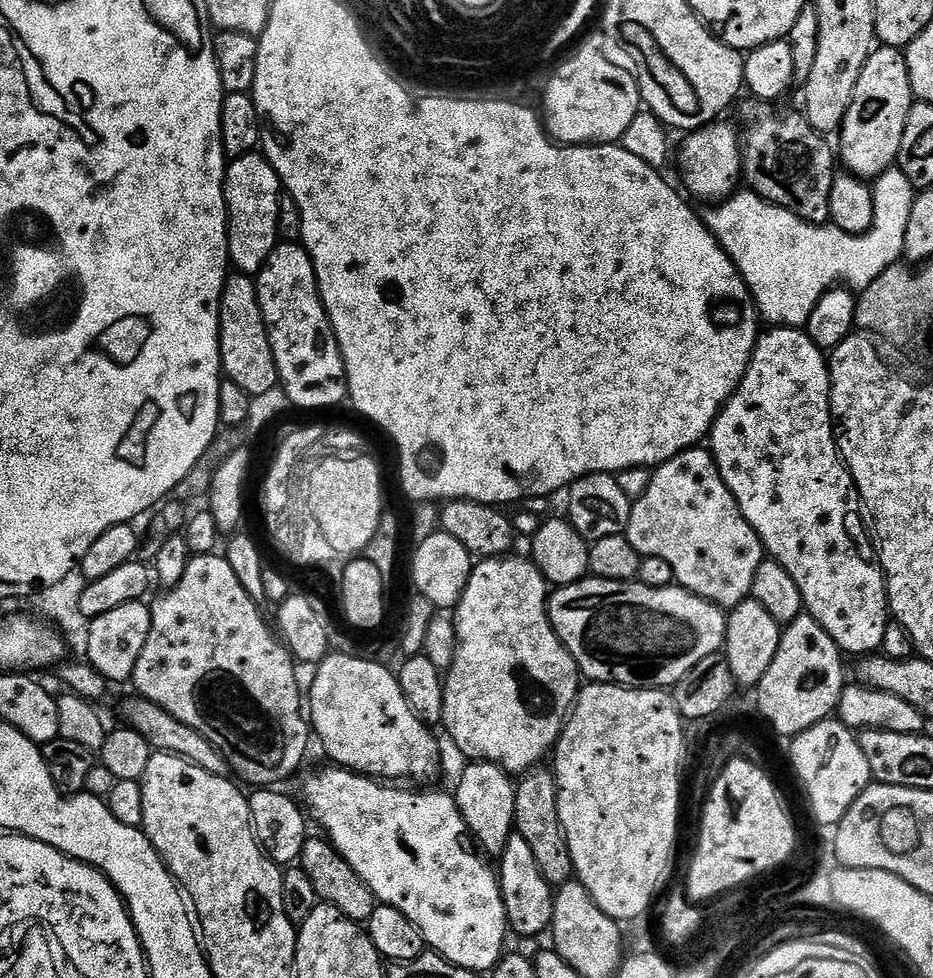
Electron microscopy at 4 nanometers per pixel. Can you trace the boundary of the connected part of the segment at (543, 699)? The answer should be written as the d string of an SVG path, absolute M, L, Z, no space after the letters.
M516 554L497 556L495 560L480 560L475 565L466 582L466 590L462 594L459 604L454 609L456 633L458 634L458 650L454 654L454 662L447 669L444 680L444 719L442 728L448 731L450 739L456 743L456 748L462 755L468 756L469 761L485 760L496 764L509 774L523 774L539 765L544 755L551 753L556 747L556 742L564 730L564 721L568 713L572 711L572 705L576 703L576 697L580 694L582 677L580 668L574 662L574 658L566 650L566 646L558 638L548 620L548 598L550 585L544 579L544 575L537 570L535 564L527 559L519 560Z

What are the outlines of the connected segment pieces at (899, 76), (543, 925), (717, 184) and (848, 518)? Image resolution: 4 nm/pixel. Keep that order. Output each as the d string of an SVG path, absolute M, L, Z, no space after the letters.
M877 47L869 54L858 78L852 105L848 107L844 126L838 133L838 156L851 175L864 182L872 182L899 161L902 134L906 134L906 118L913 103L904 52L898 48Z
M515 834L511 836L498 857L498 863L500 893L509 929L520 938L542 937L543 932L545 935L552 927L556 898L553 885L548 884L546 878L542 878L542 870L538 870L538 862L534 862L534 854L530 851L526 838Z
M724 123L709 124L707 128L693 132L685 139L688 141L680 152L680 172L684 175L689 197L697 196L700 200L712 200L708 202L723 202L741 187L742 140L738 132Z
M772 326L756 341L756 348L752 351L752 357L742 382L736 388L736 393L724 405L724 409L716 417L716 421L712 423L711 440L710 451L712 457L716 460L720 477L724 479L732 497L736 499L736 505L740 508L740 513L746 518L746 522L750 522L750 526L758 534L760 541L764 543L765 553L771 559L779 562L786 570L786 574L790 574L790 578L794 578L798 590L802 593L804 612L809 616L813 616L818 622L818 626L822 626L822 630L826 630L826 634L830 634L830 638L834 638L834 642L840 647L841 653L847 654L849 657L851 657L850 655L856 656L855 658L863 658L869 654L879 653L884 647L884 635L890 623L888 585L884 579L884 570L880 567L877 557L874 555L874 544L870 539L869 529L868 532L864 529L866 516L862 511L862 501L857 493L856 484L852 481L852 475L848 473L848 468L844 464L836 443L834 421L832 419L830 360L825 350L819 348L808 337L804 328Z

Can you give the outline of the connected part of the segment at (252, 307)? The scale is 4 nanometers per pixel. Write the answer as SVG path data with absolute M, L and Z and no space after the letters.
M243 274L229 275L224 283L224 292L220 296L220 366L223 375L241 388L249 398L267 397L270 390L278 387L276 363L272 347L268 341L268 331L262 318L262 310L258 306L256 297L256 281L253 277Z

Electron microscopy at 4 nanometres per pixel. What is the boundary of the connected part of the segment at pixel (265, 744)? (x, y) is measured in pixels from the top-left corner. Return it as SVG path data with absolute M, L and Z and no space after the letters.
M220 554L192 556L180 581L163 594L165 596L161 600L151 601L150 634L146 638L146 644L142 646L142 654L138 654L138 662L134 666L130 681L131 687L136 687L140 691L137 693L143 699L154 702L159 708L166 710L174 718L178 718L178 722L190 726L190 730L198 730L198 734L202 734L202 738L206 738L206 742L210 742L210 746L214 746L220 751L229 769L233 773L237 772L235 775L245 785L247 785L246 783L256 784L252 786L260 790L267 789L269 786L283 785L280 783L290 779L299 770L300 763L304 760L304 754L308 750L308 736L310 740L310 724L306 719L305 709L302 707L302 688L300 692L300 684L296 681L297 665L288 649L278 639L277 633L270 627L269 621L268 624L264 621L264 616L260 613L263 612L261 605L255 604L250 598L250 594L246 594L246 590L242 590L242 582L238 582L234 570L230 570L230 562Z

